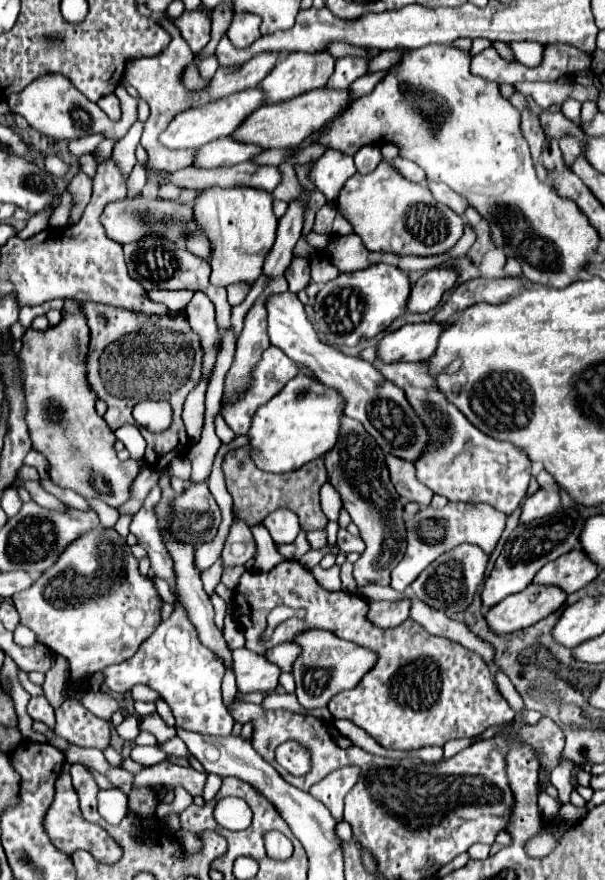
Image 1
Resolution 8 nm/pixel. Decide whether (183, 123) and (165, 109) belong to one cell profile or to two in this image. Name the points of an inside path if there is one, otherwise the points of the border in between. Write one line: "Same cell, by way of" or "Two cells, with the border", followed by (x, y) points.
Two cells, with the border (197, 149), (170, 150), (160, 144), (159, 135), (168, 127), (168, 124), (177, 113), (193, 108), (201, 101)

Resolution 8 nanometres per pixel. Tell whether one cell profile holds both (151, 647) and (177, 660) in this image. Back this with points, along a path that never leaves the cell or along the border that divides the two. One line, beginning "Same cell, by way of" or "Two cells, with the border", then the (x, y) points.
Same cell, by way of (163, 654)

